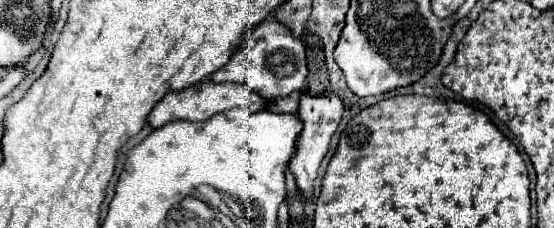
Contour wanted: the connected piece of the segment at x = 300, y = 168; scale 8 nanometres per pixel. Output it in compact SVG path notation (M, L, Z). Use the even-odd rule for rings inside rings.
M301 93L298 116L302 118L304 122L304 132L298 140L298 148L296 148L296 154L294 154L294 160L290 162L290 172L294 174L296 178L296 186L298 186L298 192L302 196L302 204L308 204L316 192L314 192L314 182L318 178L318 166L324 158L324 154L328 152L328 144L330 144L330 138L334 134L334 130L338 128L340 124L340 118L342 118L342 112L344 112L344 104L342 100L336 96L336 94L322 94L322 96L308 96L308 94Z

